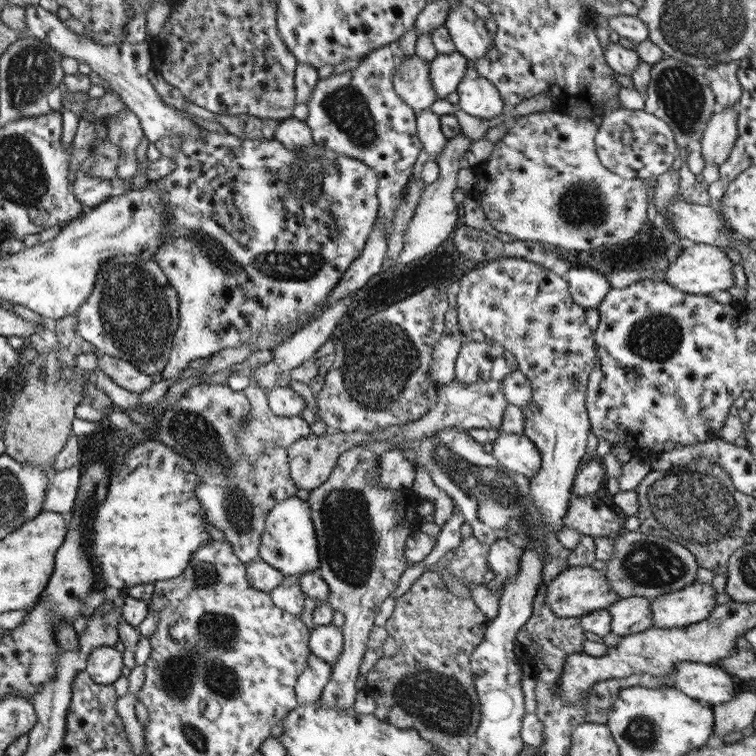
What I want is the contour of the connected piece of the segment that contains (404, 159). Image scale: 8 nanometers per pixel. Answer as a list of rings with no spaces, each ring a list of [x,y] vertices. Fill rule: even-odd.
[[[397,41],[379,48],[367,50],[360,63],[338,75],[329,75],[318,79],[313,87],[309,100],[306,102],[308,115],[304,123],[309,127],[312,142],[321,148],[338,152],[339,156],[346,156],[367,166],[377,175],[376,198],[378,201],[377,221],[386,233],[385,241],[391,235],[391,221],[399,205],[403,189],[412,177],[412,169],[422,146],[416,135],[416,115],[395,92],[392,85],[392,74],[395,67],[406,59]]]

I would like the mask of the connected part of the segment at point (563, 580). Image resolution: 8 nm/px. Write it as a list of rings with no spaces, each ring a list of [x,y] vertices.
[[[567,566],[545,584],[545,588],[546,602],[550,610],[554,615],[563,618],[580,618],[593,610],[606,609],[618,599],[618,596],[610,591],[611,587],[605,575],[589,566]]]

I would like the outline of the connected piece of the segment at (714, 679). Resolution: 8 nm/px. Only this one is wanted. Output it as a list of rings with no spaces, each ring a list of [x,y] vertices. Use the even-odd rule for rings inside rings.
[[[681,661],[670,678],[678,691],[709,706],[724,704],[734,697],[731,678],[715,665]]]

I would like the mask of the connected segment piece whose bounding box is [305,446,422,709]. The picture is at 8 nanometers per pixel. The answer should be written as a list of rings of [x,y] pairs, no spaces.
[[[355,446],[338,456],[336,465],[329,476],[307,494],[305,501],[309,505],[310,517],[313,523],[314,535],[317,541],[319,555],[318,573],[329,587],[329,596],[325,601],[335,611],[341,612],[345,620],[340,627],[343,647],[341,655],[332,666],[331,677],[325,684],[320,698],[321,705],[335,709],[347,709],[354,704],[356,694],[355,681],[359,675],[359,666],[365,652],[368,632],[372,627],[373,606],[381,604],[397,588],[401,573],[407,568],[409,561],[404,557],[403,547],[406,538],[412,530],[419,527],[420,518],[416,507],[422,500],[410,489],[394,491],[378,488],[378,468],[376,458],[364,446]]]

